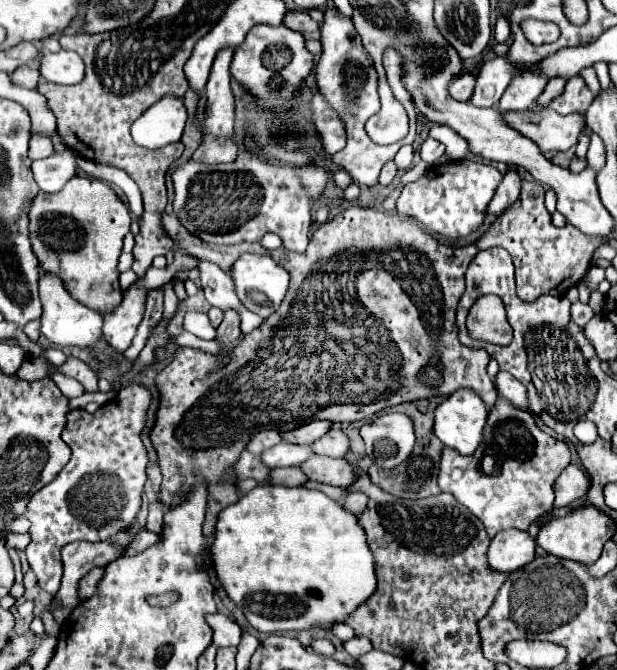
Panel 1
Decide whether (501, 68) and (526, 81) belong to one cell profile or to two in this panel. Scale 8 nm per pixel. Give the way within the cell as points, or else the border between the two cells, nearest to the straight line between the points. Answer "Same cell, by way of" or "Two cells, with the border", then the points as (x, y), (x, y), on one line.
Two cells, with the border (496, 107), (501, 96), (503, 96), (505, 90), (514, 80), (516, 73), (520, 70)

